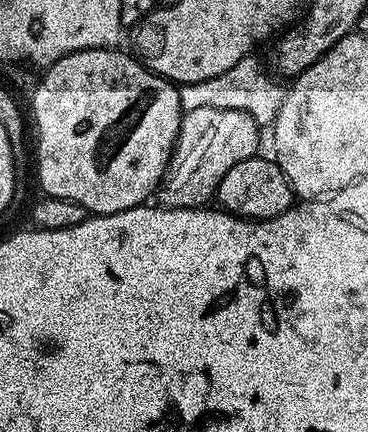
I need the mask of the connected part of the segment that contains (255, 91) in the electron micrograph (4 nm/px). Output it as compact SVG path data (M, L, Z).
M250 54L235 62L231 70L223 70L223 74L215 74L215 78L204 79L203 82L195 82L180 85L180 104L182 111L212 107L215 110L243 110L243 114L249 114L258 126L272 126L279 114L279 106L283 106L287 88L268 67L265 68L256 60L256 55Z

